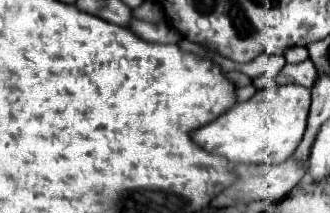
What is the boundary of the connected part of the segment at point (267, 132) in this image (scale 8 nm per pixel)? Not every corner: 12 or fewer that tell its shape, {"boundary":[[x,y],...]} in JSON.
{"boundary":[[265,88],[191,140],[233,164],[281,164],[311,92]]}

